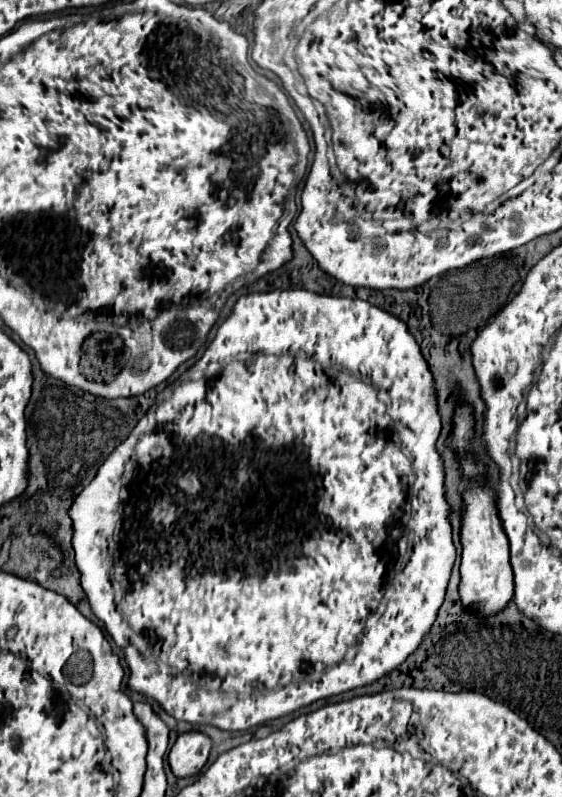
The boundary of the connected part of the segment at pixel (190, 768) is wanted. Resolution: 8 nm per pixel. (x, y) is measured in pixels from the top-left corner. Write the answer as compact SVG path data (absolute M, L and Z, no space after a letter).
M201 731L181 733L169 751L169 765L177 777L197 775L211 753L211 739Z

